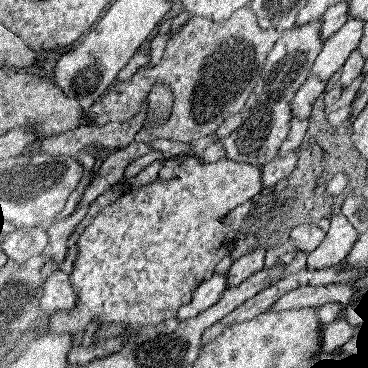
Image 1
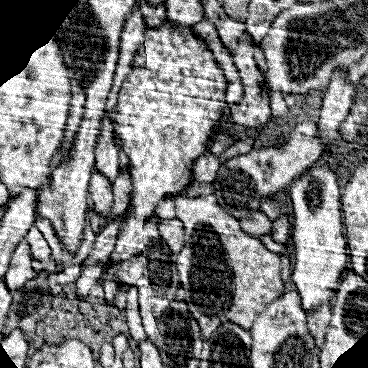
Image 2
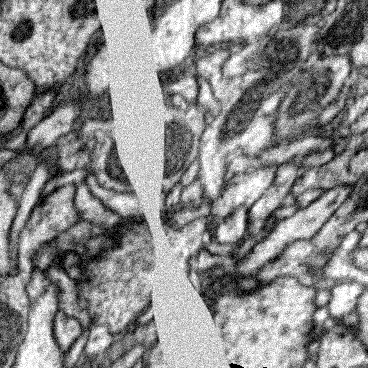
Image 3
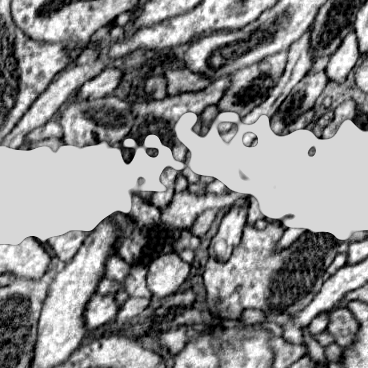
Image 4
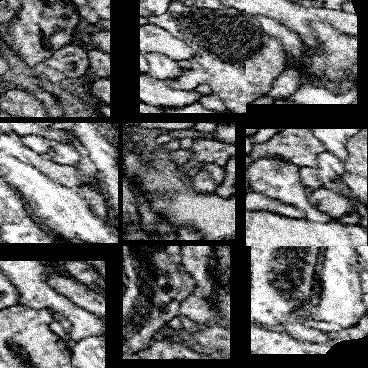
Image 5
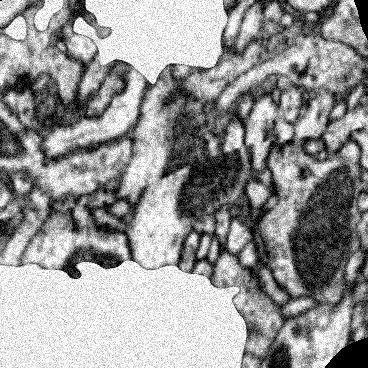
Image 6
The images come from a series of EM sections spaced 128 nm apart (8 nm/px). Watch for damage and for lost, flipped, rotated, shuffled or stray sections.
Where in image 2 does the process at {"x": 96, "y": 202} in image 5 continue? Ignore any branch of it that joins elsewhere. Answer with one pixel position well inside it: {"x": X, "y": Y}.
{"x": 279, "y": 232}

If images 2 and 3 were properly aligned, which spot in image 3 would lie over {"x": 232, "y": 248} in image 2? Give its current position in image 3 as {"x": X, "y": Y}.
{"x": 215, "y": 107}

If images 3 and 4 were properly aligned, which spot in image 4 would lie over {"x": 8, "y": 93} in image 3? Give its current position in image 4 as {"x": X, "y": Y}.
{"x": 21, "y": 72}

